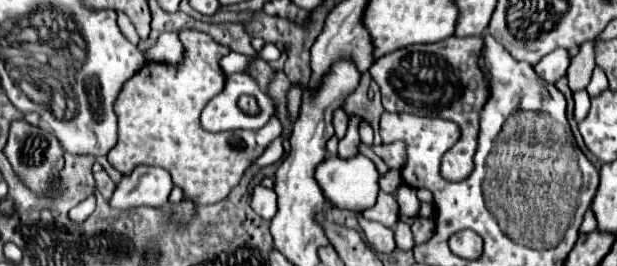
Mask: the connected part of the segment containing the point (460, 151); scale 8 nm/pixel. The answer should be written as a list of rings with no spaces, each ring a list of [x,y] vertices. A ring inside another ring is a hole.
[[[449,37],[429,45],[413,45],[391,51],[377,59],[369,73],[381,87],[385,111],[405,111],[421,117],[441,117],[461,127],[461,139],[445,153],[441,175],[449,181],[461,181],[473,171],[473,155],[477,149],[479,113],[489,95],[489,79],[479,69],[483,37]],[[477,69],[477,89],[475,89]],[[477,93],[477,101],[475,101]]]

